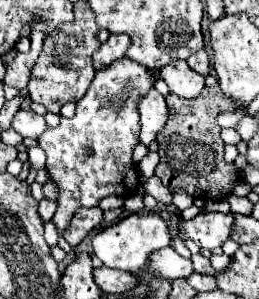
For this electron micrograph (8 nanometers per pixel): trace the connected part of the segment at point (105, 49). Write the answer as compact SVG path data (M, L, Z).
M110 35L110 39L94 53L92 57L92 65L96 71L112 65L116 59L124 57L126 49L128 49L130 37L128 35Z

